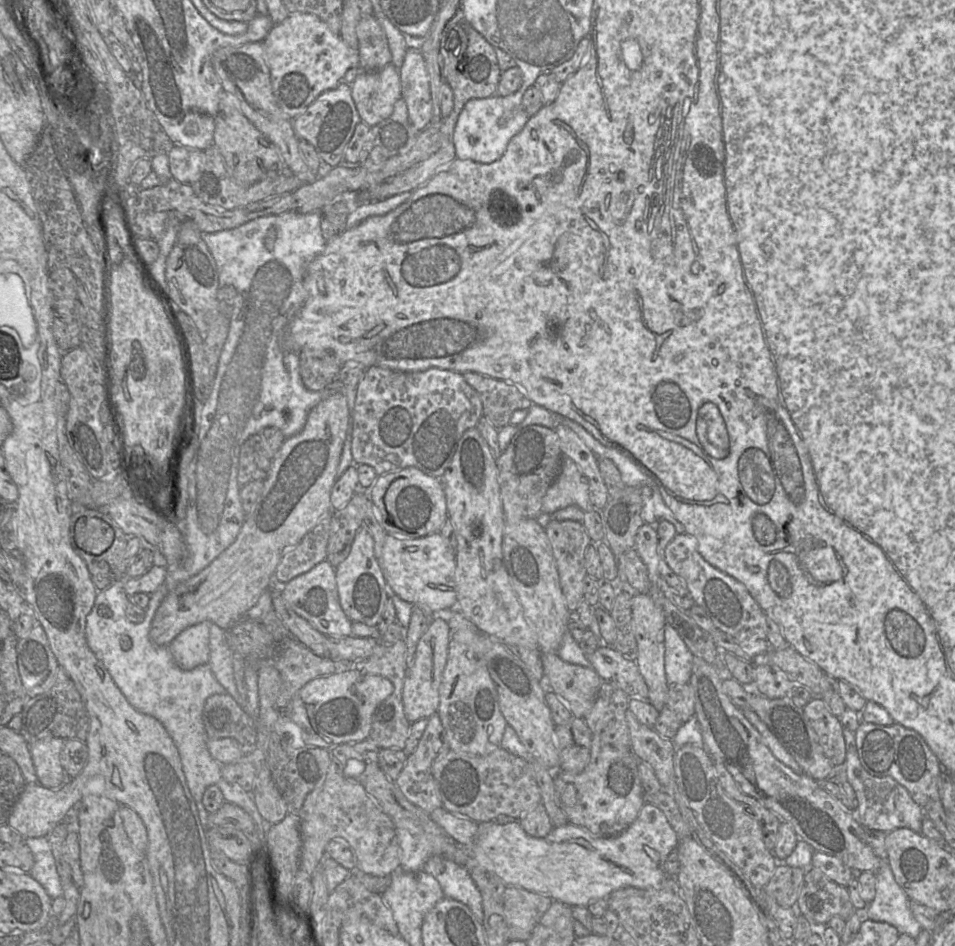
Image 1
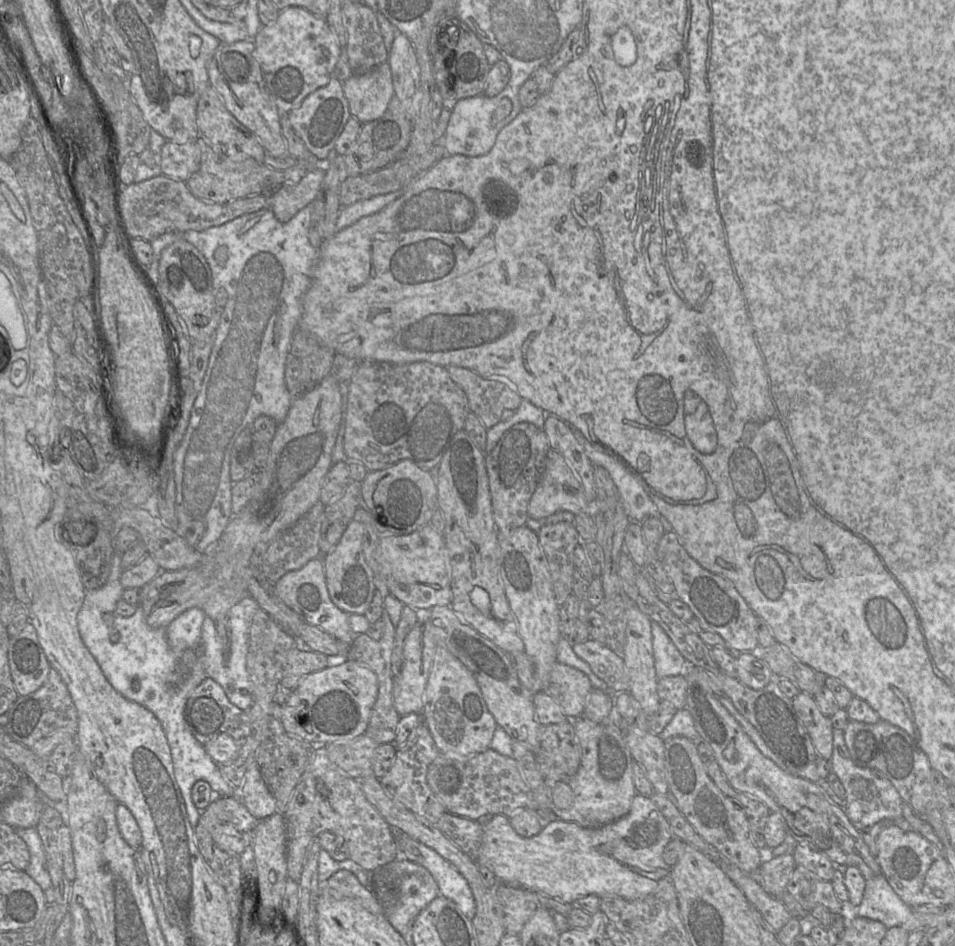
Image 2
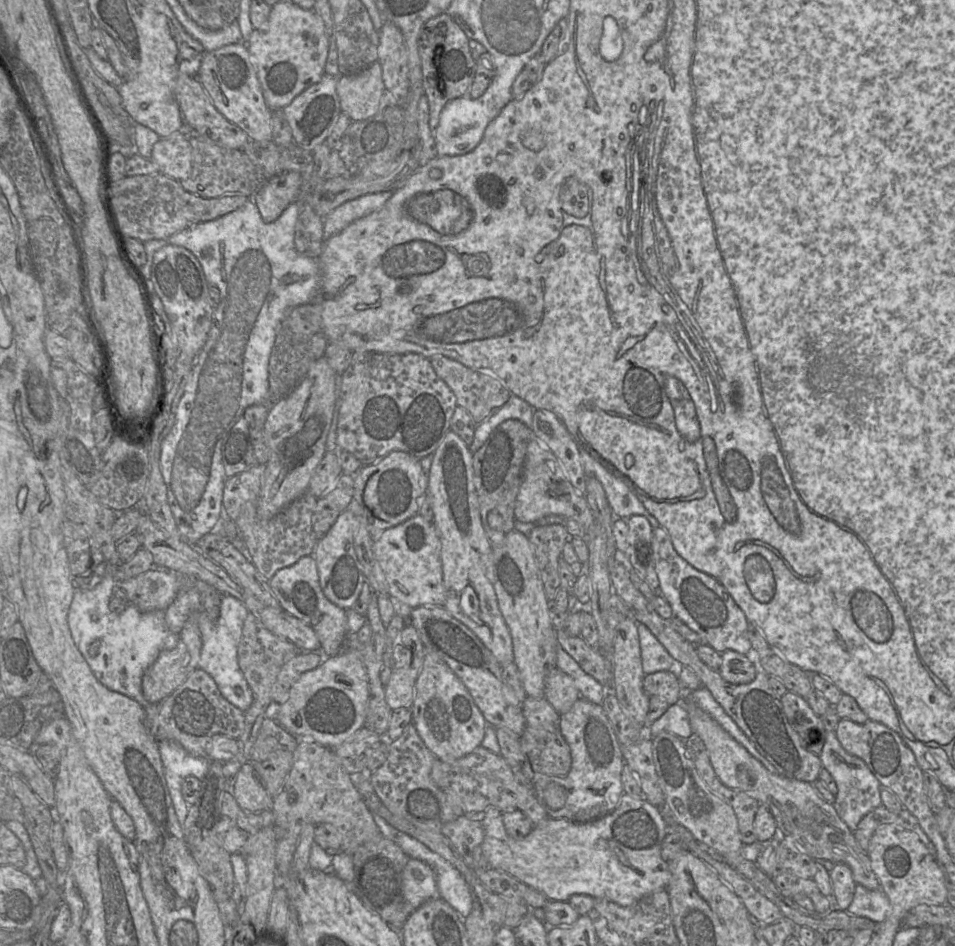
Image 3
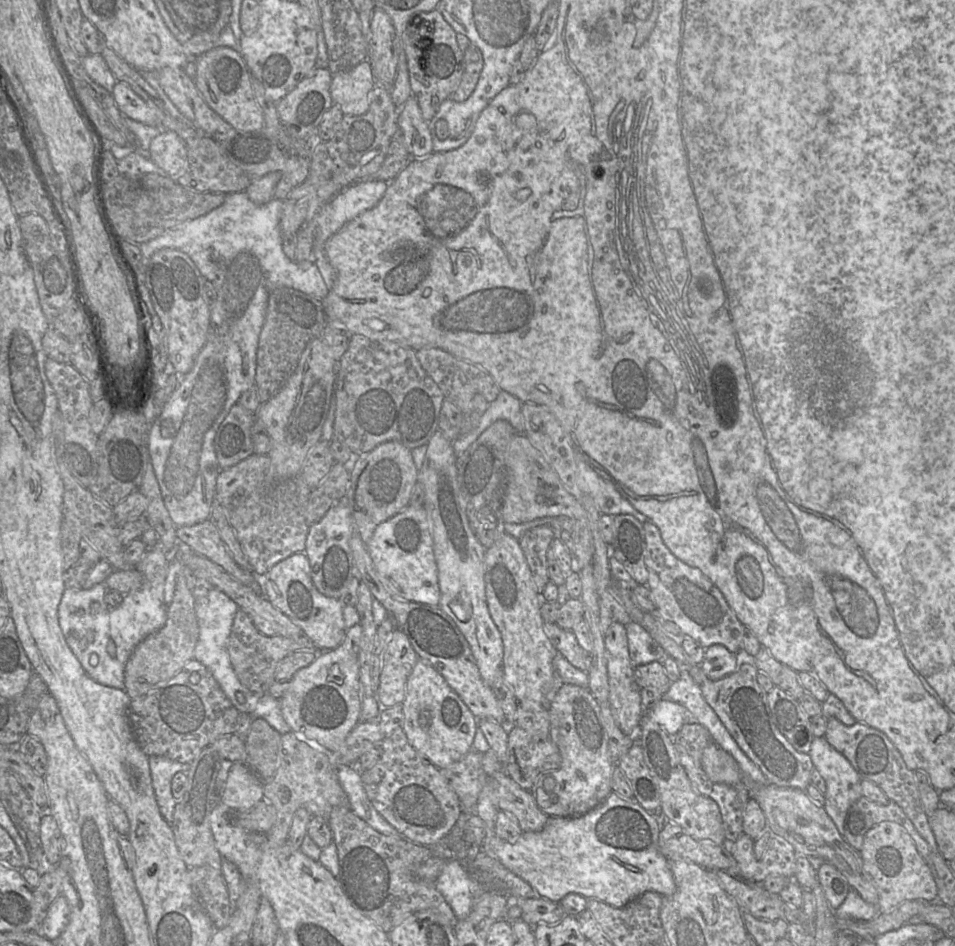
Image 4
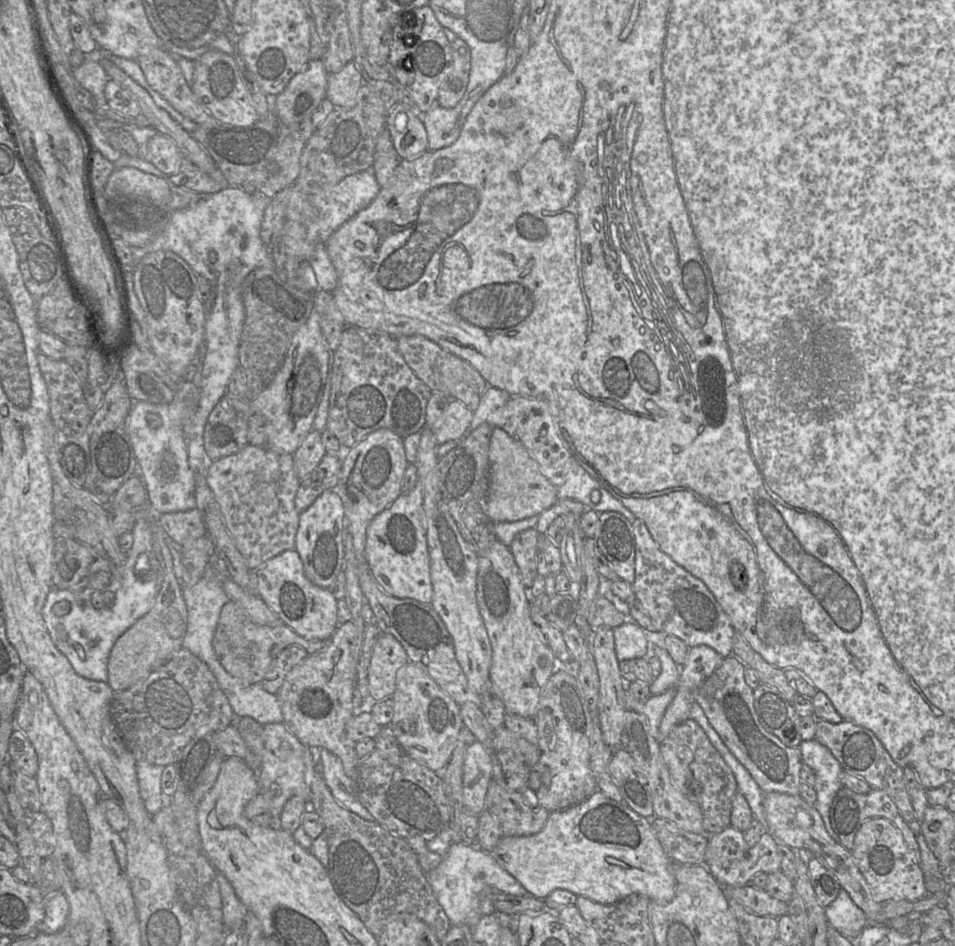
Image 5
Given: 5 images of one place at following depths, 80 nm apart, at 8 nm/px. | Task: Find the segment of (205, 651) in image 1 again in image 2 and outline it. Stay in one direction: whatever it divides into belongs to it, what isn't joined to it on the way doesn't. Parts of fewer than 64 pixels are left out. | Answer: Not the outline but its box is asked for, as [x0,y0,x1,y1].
[165,608,205,653]

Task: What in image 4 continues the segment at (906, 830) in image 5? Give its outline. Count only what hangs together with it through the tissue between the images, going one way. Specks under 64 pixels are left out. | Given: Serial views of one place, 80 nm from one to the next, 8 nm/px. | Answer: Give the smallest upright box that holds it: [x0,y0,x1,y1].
[837,796,933,866]

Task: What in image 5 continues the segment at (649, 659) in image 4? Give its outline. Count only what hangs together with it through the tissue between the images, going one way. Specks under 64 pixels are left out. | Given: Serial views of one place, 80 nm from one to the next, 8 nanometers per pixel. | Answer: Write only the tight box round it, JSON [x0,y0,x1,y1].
[613,622,655,662]

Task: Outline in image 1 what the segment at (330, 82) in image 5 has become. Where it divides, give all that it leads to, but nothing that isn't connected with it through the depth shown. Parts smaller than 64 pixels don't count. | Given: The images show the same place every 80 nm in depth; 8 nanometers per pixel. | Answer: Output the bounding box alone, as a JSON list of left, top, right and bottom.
[351,64,402,126]

